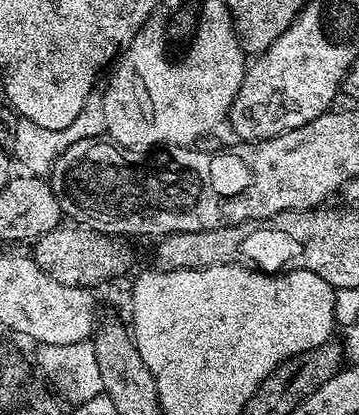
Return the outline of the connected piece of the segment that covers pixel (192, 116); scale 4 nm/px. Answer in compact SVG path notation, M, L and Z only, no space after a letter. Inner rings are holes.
M228 23L222 33L201 33L201 37L193 33L188 45L192 47L193 54L195 55L193 57L193 65L189 65L189 61L176 61L173 59L173 62L171 59L172 56L167 55L167 53L157 53L157 49L145 49L145 37L141 37L141 41L137 41L137 45L129 42L123 53L129 58L129 65L133 65L133 69L137 69L137 73L141 73L141 77L145 77L145 85L149 85L149 93L153 93L153 117L157 117L157 129L153 129L153 133L141 133L141 141L151 141L155 147L168 147L170 145L184 145L189 147L196 143L201 137L212 134L214 130L216 130L213 128L215 128L220 121L222 124L222 122L228 118L229 109L233 106L235 95L239 91L239 87L245 78L247 54L245 50L241 48L241 43L237 39L237 30L233 28L232 24Z

